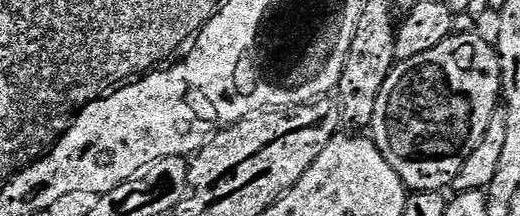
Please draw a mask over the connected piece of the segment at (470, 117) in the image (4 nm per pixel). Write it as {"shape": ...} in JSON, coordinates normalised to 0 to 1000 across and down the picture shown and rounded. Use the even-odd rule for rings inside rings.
{"shape":[[[875,148],[856,176],[838,222],[823,222],[792,278],[760,282],[738,407],[731,407],[723,463],[723,519],[710,597],[723,685],[754,759],[762,815],[769,815],[783,884],[806,880],[856,884],[877,833],[885,778],[915,704],[938,611],[938,574],[960,505],[965,454],[965,282],[956,227],[942,213],[919,157]]]}

